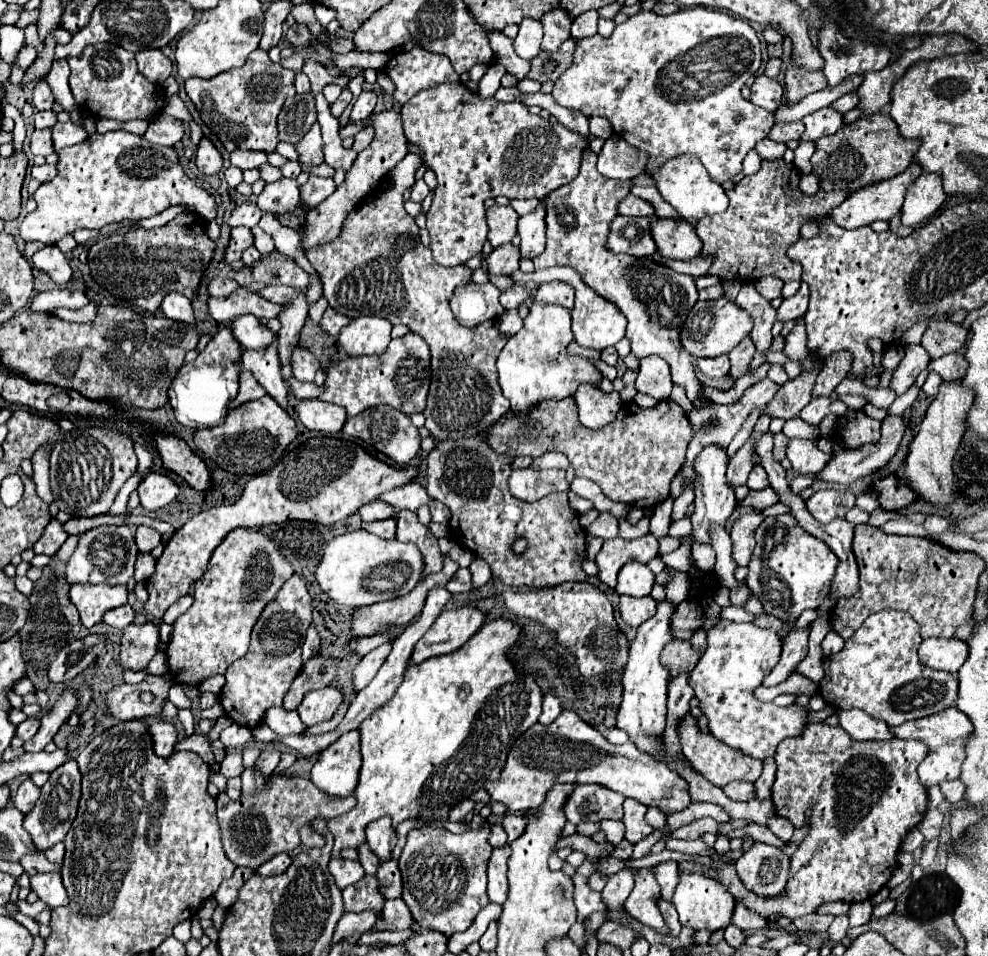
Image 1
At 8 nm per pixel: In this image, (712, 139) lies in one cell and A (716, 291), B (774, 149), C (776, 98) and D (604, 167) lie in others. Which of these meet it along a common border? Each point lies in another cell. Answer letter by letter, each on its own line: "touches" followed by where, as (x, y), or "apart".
A: apart
B: touches (759, 141)
C: touches (761, 107)
D: touches (635, 148)

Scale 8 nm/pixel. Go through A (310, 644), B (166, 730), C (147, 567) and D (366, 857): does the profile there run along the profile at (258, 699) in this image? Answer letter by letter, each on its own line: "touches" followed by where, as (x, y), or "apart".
A: touches (303, 643)
B: apart
C: apart
D: apart

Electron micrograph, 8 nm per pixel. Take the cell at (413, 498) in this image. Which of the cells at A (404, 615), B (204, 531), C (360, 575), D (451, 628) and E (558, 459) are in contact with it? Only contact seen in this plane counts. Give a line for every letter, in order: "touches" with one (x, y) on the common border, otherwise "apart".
A: apart
B: touches (394, 487)
C: apart
D: apart
E: apart

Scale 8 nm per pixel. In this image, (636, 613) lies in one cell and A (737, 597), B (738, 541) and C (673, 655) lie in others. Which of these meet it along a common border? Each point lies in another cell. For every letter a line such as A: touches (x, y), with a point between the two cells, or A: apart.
A: apart
B: apart
C: apart

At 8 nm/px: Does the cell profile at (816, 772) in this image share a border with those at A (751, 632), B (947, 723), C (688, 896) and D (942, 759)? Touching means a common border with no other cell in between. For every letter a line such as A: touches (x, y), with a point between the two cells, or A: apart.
A: touches (789, 737)
B: touches (914, 739)
C: touches (714, 879)
D: touches (918, 774)

